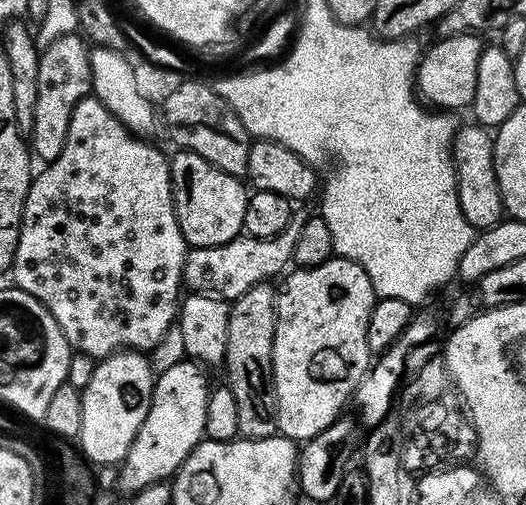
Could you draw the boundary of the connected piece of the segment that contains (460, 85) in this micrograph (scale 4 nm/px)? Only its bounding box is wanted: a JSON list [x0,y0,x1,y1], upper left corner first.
[415,32,482,111]

